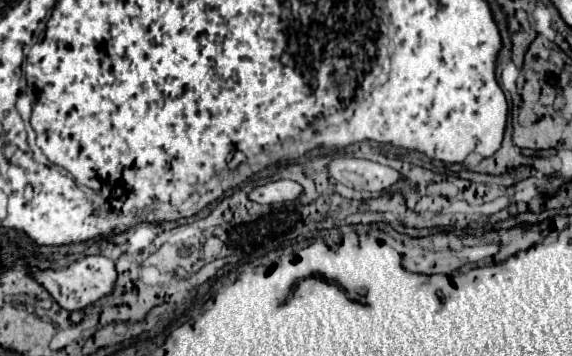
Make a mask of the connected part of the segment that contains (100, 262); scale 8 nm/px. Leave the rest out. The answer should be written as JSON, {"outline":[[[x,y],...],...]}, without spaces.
{"outline":[[[90,255],[84,257],[76,263],[72,263],[70,267],[62,267],[62,269],[38,269],[38,267],[28,267],[30,277],[34,277],[54,299],[60,307],[68,309],[68,311],[78,311],[84,309],[86,305],[98,301],[100,297],[108,295],[114,287],[116,281],[116,269],[114,263],[106,257],[100,255]]]}

